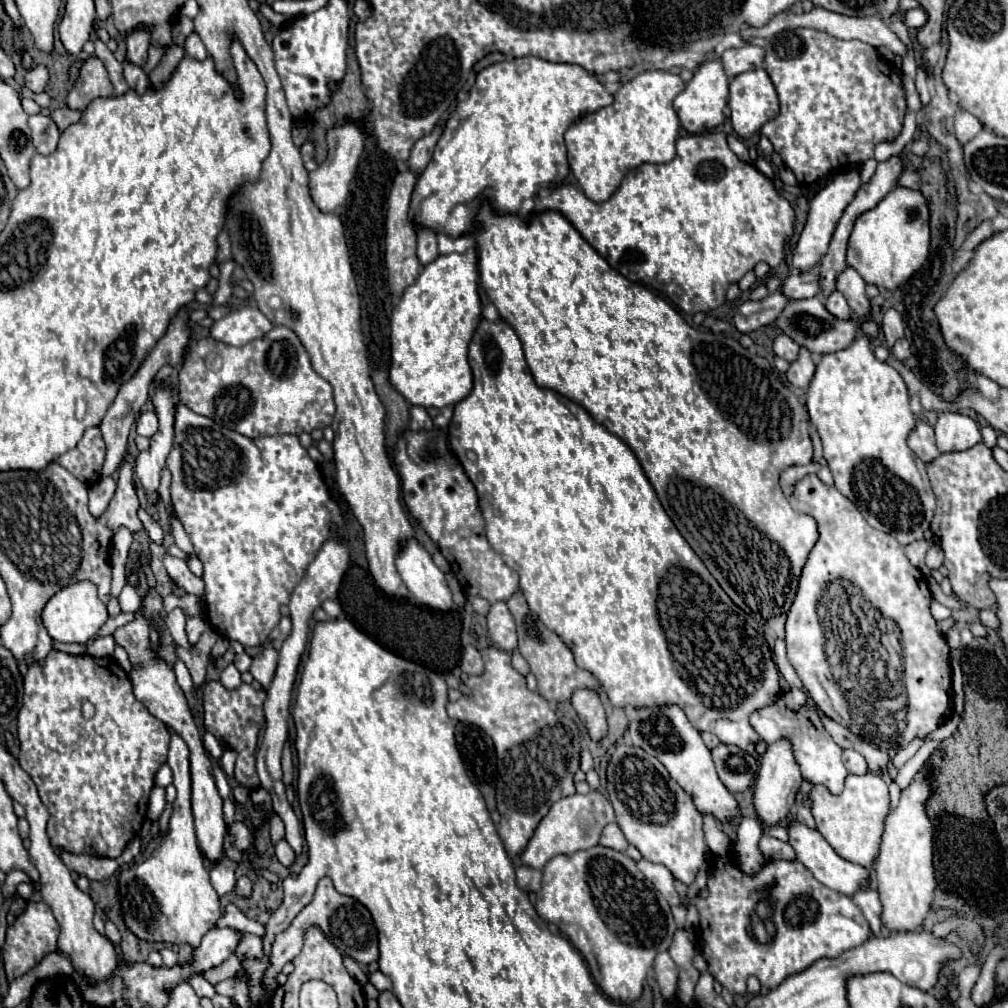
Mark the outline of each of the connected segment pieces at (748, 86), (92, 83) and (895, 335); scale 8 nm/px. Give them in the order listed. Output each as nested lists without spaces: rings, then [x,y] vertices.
[[[754,69],[734,77],[730,81],[728,107],[732,111],[732,127],[742,139],[750,139],[754,133],[758,133],[766,121],[772,121],[778,115],[778,95],[768,73],[764,69]]]
[[[90,57],[80,71],[80,79],[76,87],[70,91],[66,105],[70,109],[84,111],[86,105],[90,105],[90,101],[94,101],[96,97],[112,97],[112,95],[114,89],[108,79],[108,71],[104,63],[96,57]]]
[[[888,309],[882,319],[882,333],[886,337],[886,343],[892,347],[898,339],[904,337],[904,323],[896,309]]]

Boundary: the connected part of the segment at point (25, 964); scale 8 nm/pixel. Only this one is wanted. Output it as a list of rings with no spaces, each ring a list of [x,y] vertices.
[[[40,901],[40,903],[28,903],[26,911],[16,917],[14,925],[8,927],[6,931],[6,945],[4,945],[4,969],[8,975],[8,981],[24,975],[26,971],[30,971],[46,953],[56,951],[56,939],[58,939],[58,923],[50,911],[50,907]]]

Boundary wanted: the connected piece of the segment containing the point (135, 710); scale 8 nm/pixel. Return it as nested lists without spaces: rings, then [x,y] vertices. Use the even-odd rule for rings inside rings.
[[[52,651],[44,665],[32,663],[24,677],[24,701],[18,713],[18,741],[18,763],[36,783],[38,795],[50,813],[46,831],[50,843],[76,855],[120,857],[142,827],[154,777],[166,763],[170,743],[166,725],[150,715],[150,711],[134,697],[126,671],[112,657],[96,659],[62,651]],[[84,701],[94,705],[94,717],[90,719],[82,715]]]

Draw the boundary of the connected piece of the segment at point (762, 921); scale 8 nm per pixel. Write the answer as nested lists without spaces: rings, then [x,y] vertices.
[[[708,853],[708,861],[712,865],[708,877],[710,895],[706,899],[694,897],[692,903],[700,911],[702,955],[710,963],[708,971],[732,995],[746,993],[746,979],[750,975],[758,977],[762,987],[776,989],[786,977],[808,969],[814,961],[822,957],[838,957],[840,953],[862,945],[870,937],[870,925],[854,901],[816,881],[814,875],[798,859],[770,861],[752,877],[740,871],[732,855],[712,857]]]

